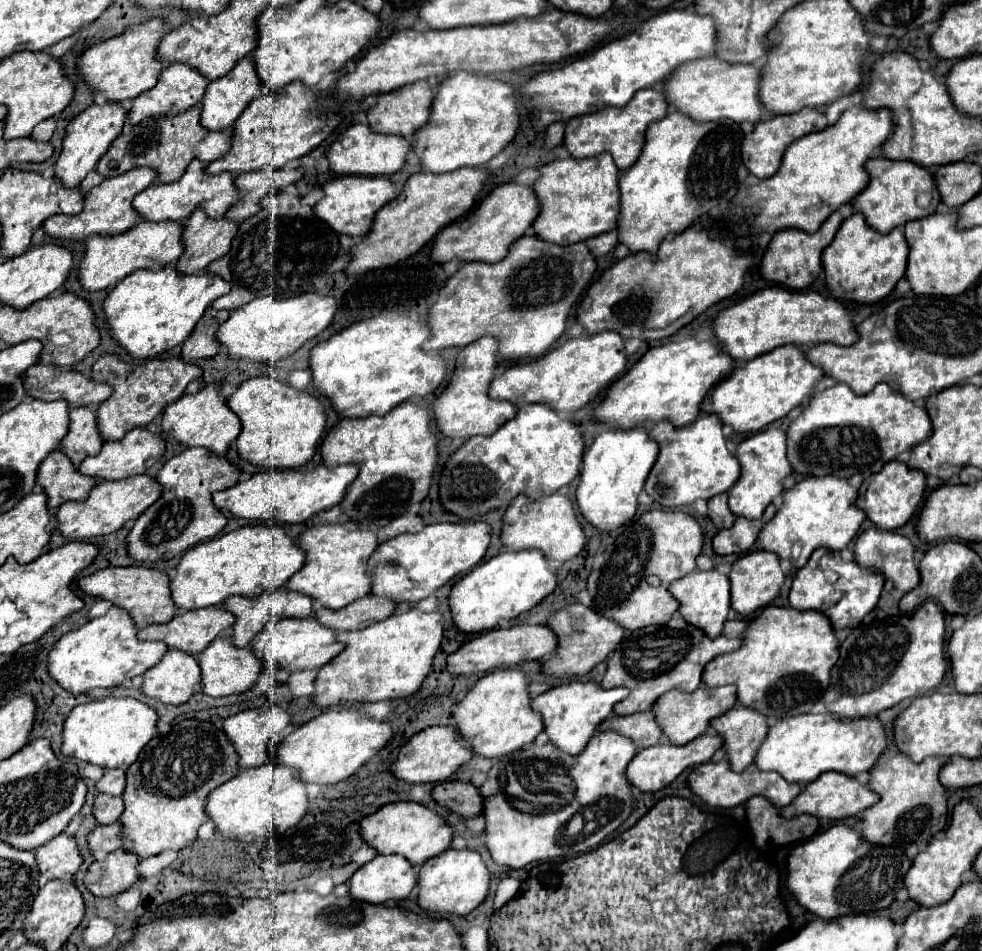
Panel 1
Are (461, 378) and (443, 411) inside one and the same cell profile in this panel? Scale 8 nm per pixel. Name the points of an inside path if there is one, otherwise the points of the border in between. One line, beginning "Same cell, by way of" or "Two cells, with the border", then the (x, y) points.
Same cell, by way of (450, 394)

